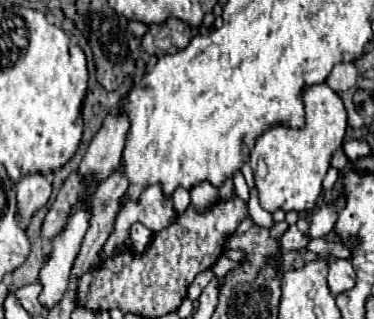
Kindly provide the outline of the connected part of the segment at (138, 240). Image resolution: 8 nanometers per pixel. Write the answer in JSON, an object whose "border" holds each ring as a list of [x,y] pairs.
{"border":[[[133,223],[131,229],[129,229],[129,235],[131,235],[131,243],[133,243],[135,253],[141,253],[141,251],[149,245],[153,231],[149,231],[149,229],[147,229],[145,225],[141,225],[141,223]]]}

